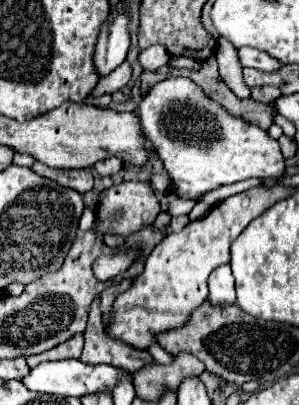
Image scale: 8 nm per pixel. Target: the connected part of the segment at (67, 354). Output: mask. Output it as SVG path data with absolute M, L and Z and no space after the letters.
M74 335L72 339L68 339L68 343L62 343L60 347L54 347L52 351L44 351L38 355L32 355L26 359L28 367L34 367L42 361L62 361L62 359L80 359L82 353L82 343L84 337L82 335Z

